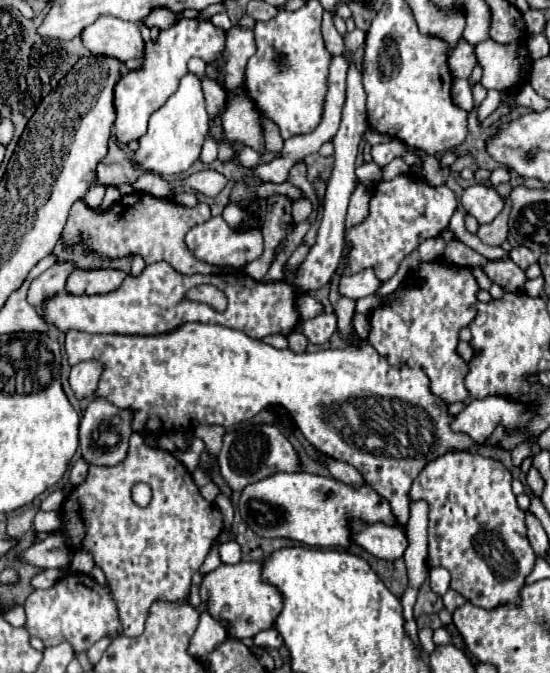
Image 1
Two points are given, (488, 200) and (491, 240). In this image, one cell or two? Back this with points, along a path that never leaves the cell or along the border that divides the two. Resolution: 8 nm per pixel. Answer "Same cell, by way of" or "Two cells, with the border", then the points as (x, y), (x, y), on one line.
Two cells, with the border (479, 225), (492, 222), (505, 208), (505, 201)

